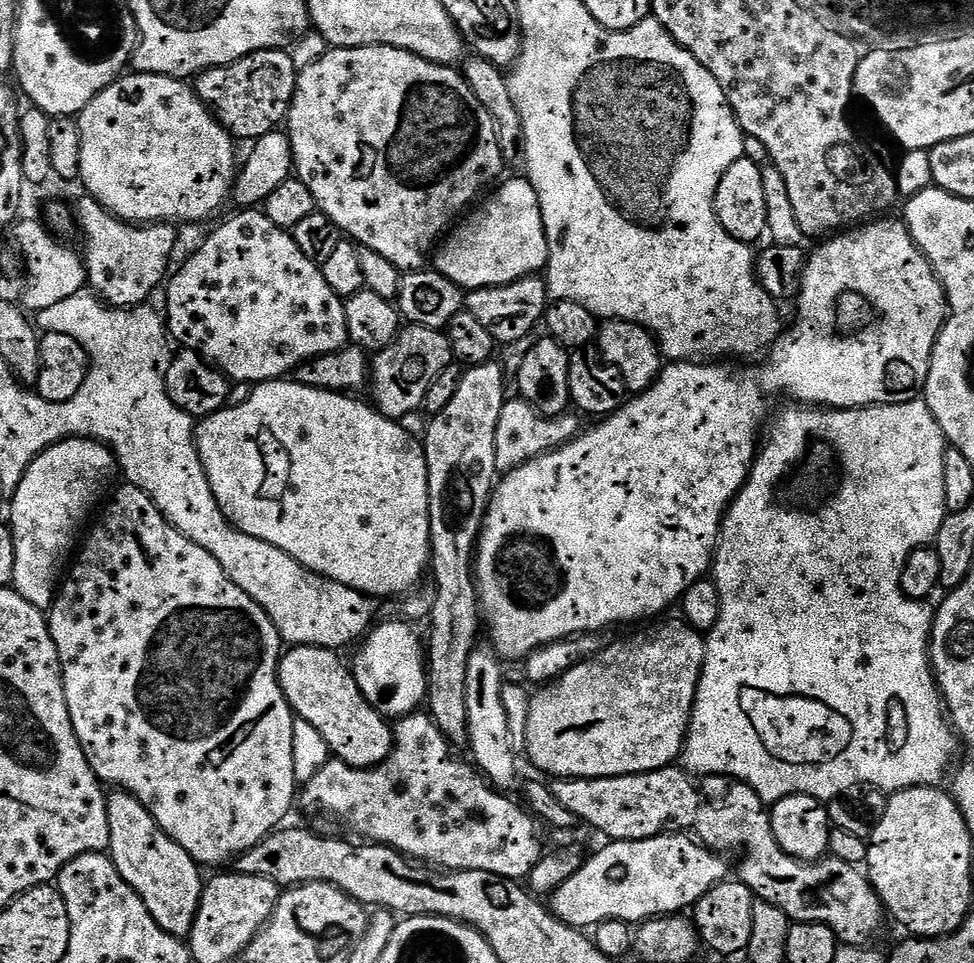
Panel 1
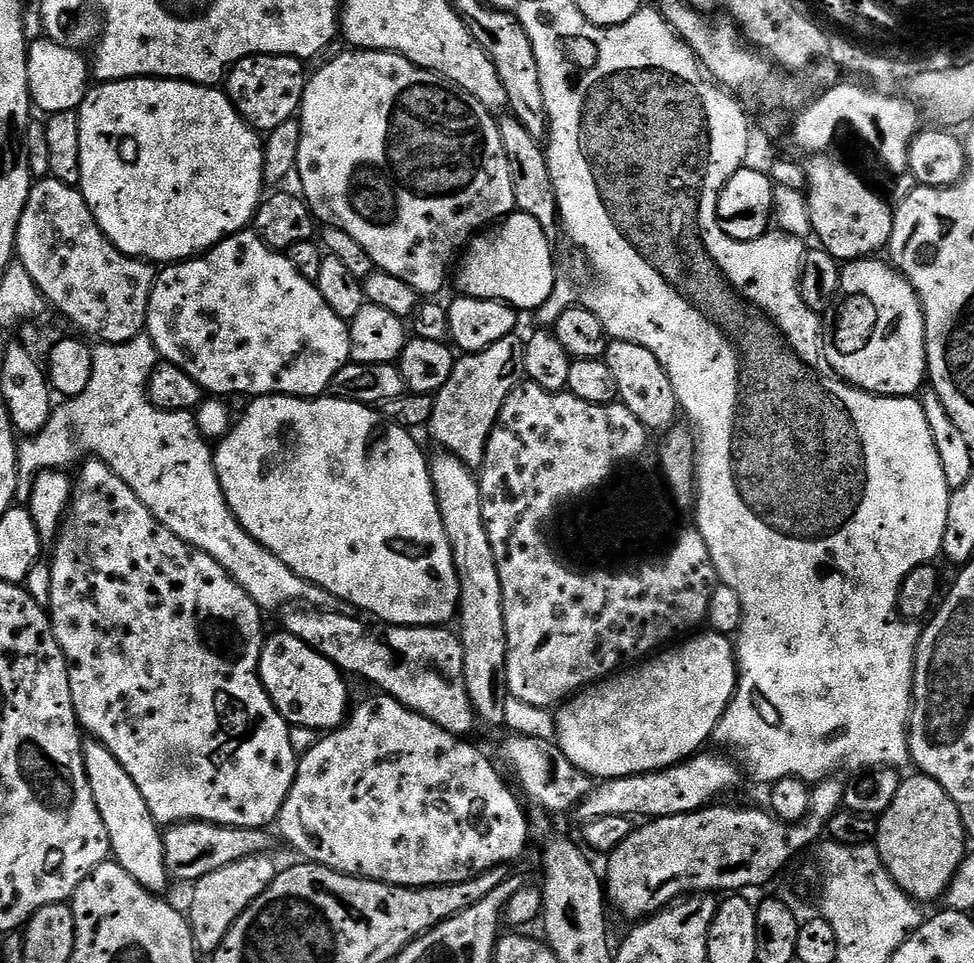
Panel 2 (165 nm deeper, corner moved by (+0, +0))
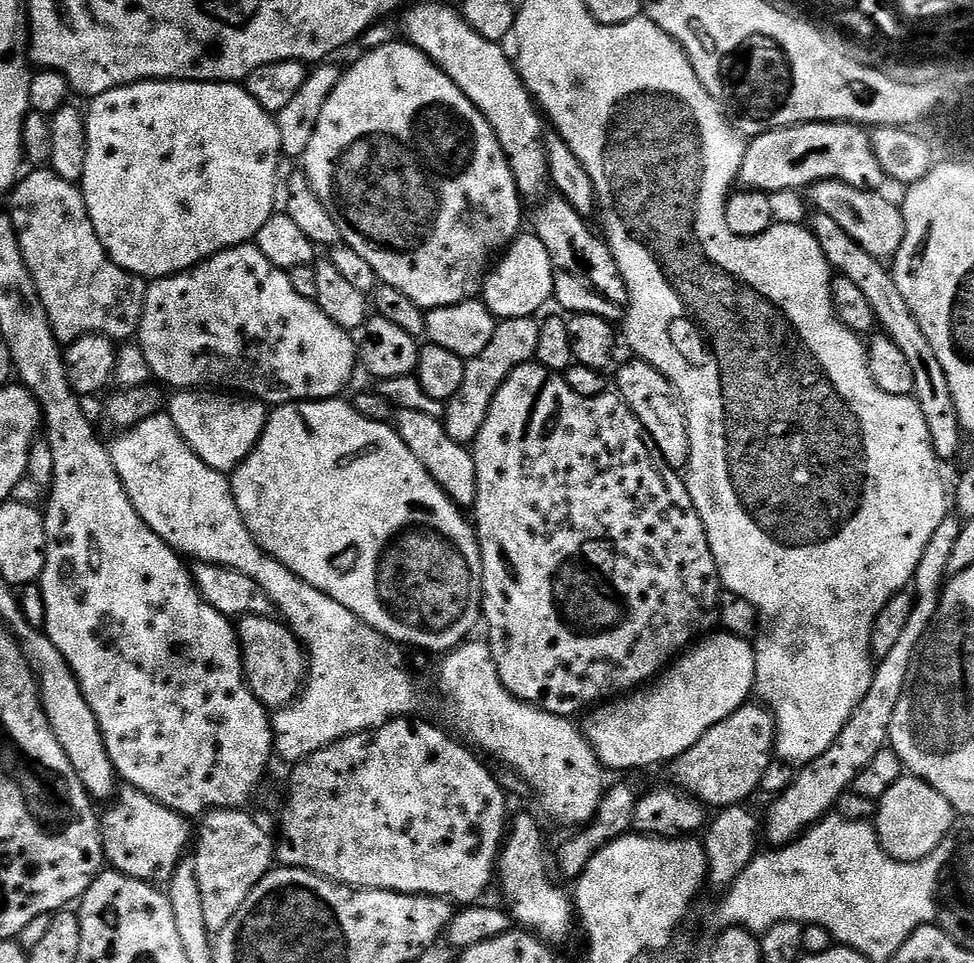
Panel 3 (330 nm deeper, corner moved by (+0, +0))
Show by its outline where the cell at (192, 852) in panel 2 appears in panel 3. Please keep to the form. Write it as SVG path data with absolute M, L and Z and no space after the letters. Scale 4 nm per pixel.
M121 787L115 793L114 799L107 805L105 812L102 812L100 820L100 837L104 839L104 859L115 871L126 874L135 880L144 880L153 886L163 885L172 877L174 870L185 859L187 850L194 840L194 828L190 825L189 817L183 816L181 812L170 810L162 806L154 798L150 798L142 790Z

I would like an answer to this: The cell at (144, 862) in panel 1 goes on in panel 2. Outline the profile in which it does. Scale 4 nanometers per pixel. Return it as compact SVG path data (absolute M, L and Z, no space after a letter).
M91 738L84 740L84 765L86 766L86 778L90 782L90 794L94 794L94 806L98 806L98 814L102 814L102 822L110 838L111 859L120 864L122 870L126 870L126 874L134 877L146 890L164 894L168 884L170 885L170 877L166 866L162 828L150 814L150 806L146 806L146 798L142 798L138 786L134 786L134 778L130 778L130 774L122 770L122 762L118 762L118 758L114 758L114 754L106 750L106 746L102 746L97 740Z

